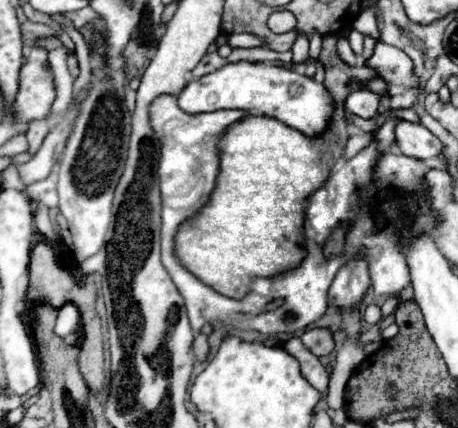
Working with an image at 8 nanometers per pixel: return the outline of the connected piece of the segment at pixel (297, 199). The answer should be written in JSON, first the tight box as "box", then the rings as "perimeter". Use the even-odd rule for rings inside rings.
{"box":[176,34,376,300],"perimeter":[[[326,34],[318,58],[326,68],[324,86],[334,98],[334,111],[338,111],[334,114],[330,130],[322,136],[306,138],[302,132],[268,116],[248,116],[244,118],[244,122],[236,122],[236,126],[232,126],[232,130],[224,134],[224,142],[220,142],[218,146],[220,174],[208,204],[200,210],[196,218],[184,222],[184,226],[180,226],[180,234],[176,234],[176,254],[180,262],[184,262],[184,266],[188,266],[194,276],[198,276],[202,282],[208,282],[208,286],[228,298],[242,300],[250,292],[254,278],[272,278],[286,270],[294,270],[306,258],[304,210],[308,196],[320,190],[322,184],[328,180],[330,168],[344,154],[348,142],[348,122],[344,108],[346,96],[352,90],[348,84],[360,84],[376,76],[364,66],[346,66],[336,54],[336,40],[338,38],[334,34]]]}

